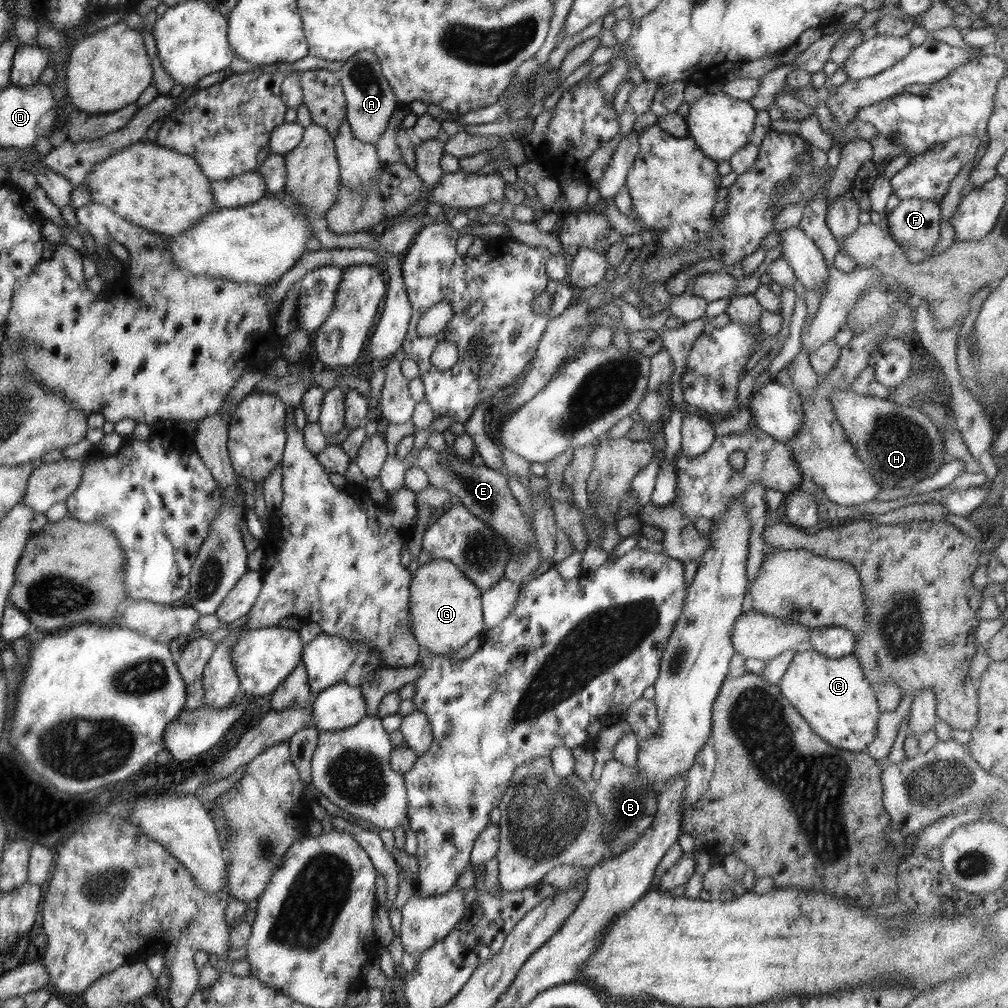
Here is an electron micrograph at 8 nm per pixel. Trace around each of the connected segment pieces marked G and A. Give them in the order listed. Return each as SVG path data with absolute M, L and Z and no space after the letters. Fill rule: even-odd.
M432 558L422 564L414 572L409 585L409 618L412 618L411 633L420 644L424 653L436 655L452 655L470 642L475 642L484 631L483 608L481 590L472 583L461 569L452 562L444 559Z
M370 50L360 51L346 61L337 74L344 90L344 98L346 98L345 118L352 129L354 138L360 142L370 142L375 145L388 128L390 116L399 104L388 80L384 79L378 57Z

